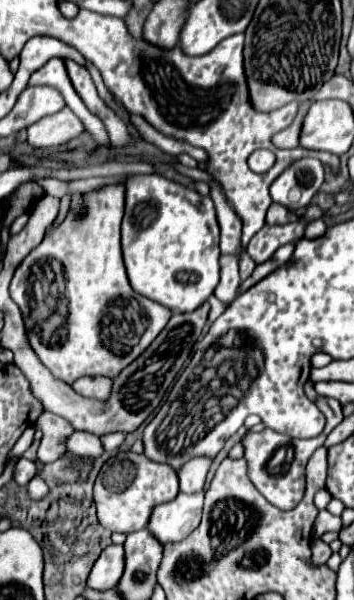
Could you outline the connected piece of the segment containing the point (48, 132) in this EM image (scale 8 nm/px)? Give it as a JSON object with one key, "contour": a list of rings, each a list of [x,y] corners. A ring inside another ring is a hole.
{"contour":[[[66,106],[58,114],[46,116],[42,120],[38,120],[36,124],[28,126],[28,142],[32,146],[54,146],[54,148],[58,148],[82,132],[84,132],[84,124]]]}

